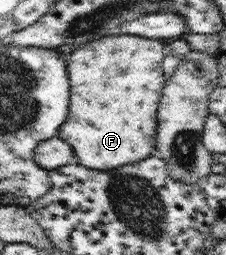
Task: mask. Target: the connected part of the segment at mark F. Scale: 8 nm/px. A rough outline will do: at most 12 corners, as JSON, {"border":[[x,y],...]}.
{"border":[[115,34],[66,56],[75,163],[149,157],[168,42]]}

